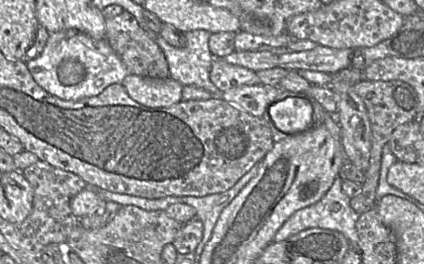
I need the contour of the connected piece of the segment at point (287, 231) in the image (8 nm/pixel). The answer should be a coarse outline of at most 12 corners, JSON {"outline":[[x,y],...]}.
{"outline":[[337,177],[317,203],[296,211],[279,243],[309,228],[342,233],[358,247],[358,214]]}

